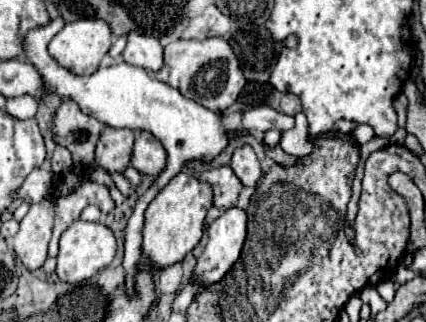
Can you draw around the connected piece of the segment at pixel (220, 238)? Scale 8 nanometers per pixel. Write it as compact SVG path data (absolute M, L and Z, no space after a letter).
M241 208L225 210L209 228L209 242L197 258L193 278L201 288L217 284L239 260L247 234L247 216Z

